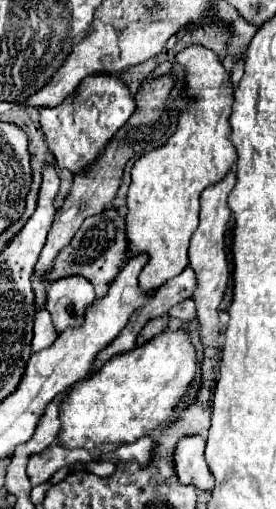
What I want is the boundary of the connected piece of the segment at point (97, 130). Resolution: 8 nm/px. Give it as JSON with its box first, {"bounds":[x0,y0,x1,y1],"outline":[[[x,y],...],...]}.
{"bounds":[40,73,134,173],"outline":[[[96,73],[86,77],[78,91],[66,97],[56,107],[40,109],[40,125],[48,141],[48,149],[56,157],[56,165],[64,167],[72,173],[80,173],[88,167],[94,157],[104,149],[106,141],[130,119],[134,113],[134,99],[128,91],[128,85],[120,77],[112,77],[110,73]]]}

